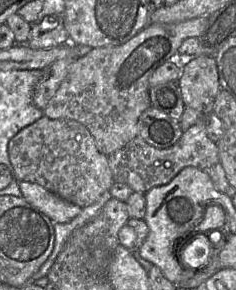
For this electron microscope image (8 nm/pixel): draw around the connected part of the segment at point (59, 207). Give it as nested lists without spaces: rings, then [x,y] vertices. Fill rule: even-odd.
[[[20,181],[18,185],[22,197],[46,215],[52,223],[68,223],[82,210],[80,206],[66,201],[36,183]]]

